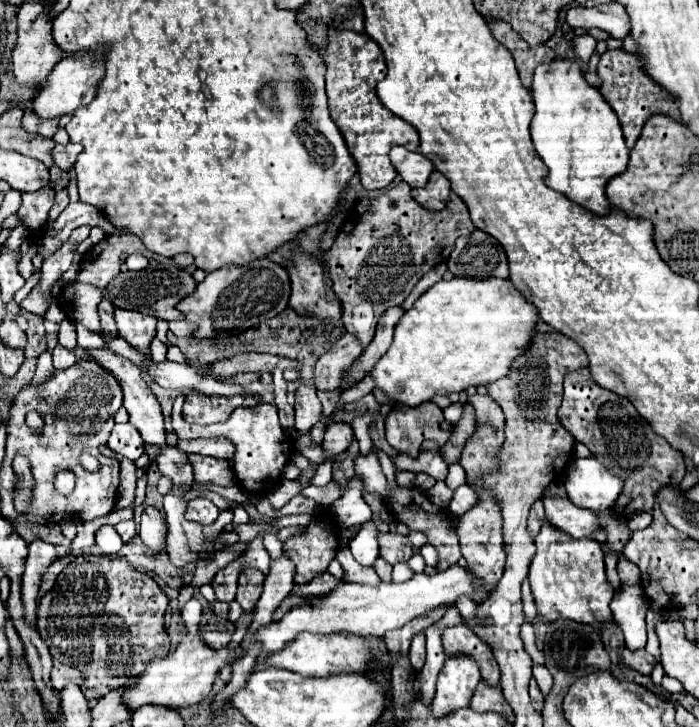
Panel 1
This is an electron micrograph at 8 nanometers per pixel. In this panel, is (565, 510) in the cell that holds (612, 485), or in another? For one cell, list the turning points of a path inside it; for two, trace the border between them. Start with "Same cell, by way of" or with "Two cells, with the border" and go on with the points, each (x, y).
Two cells, with the border (562, 484), (565, 486), (567, 497), (576, 506), (591, 510), (592, 512), (595, 512), (598, 515)

